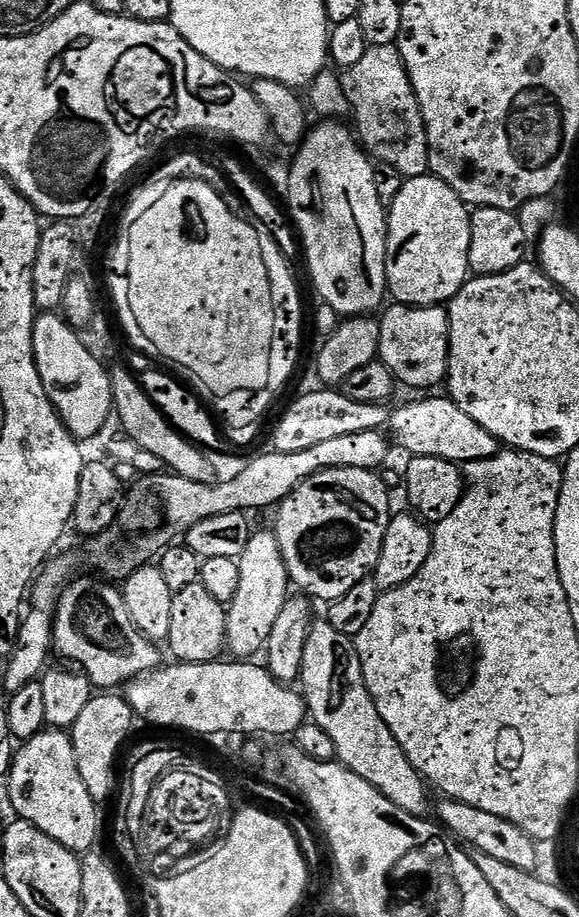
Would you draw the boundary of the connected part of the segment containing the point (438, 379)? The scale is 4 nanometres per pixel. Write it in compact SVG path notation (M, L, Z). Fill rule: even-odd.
M393 303L392 308L385 307L383 309L384 317L379 317L378 323L380 325L380 351L378 359L385 364L390 370L390 374L401 385L404 384L408 388L432 388L435 384L443 385L448 375L448 309L444 306L437 306L434 308L414 308L410 304Z

